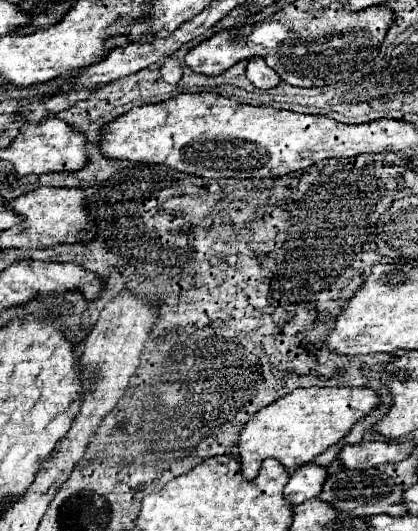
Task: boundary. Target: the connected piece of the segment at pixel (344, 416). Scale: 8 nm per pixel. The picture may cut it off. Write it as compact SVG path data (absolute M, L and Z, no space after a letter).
M298 388L292 394L262 408L240 432L238 456L242 474L252 480L266 458L276 458L286 468L298 468L312 462L318 454L344 438L352 426L378 406L372 388Z

